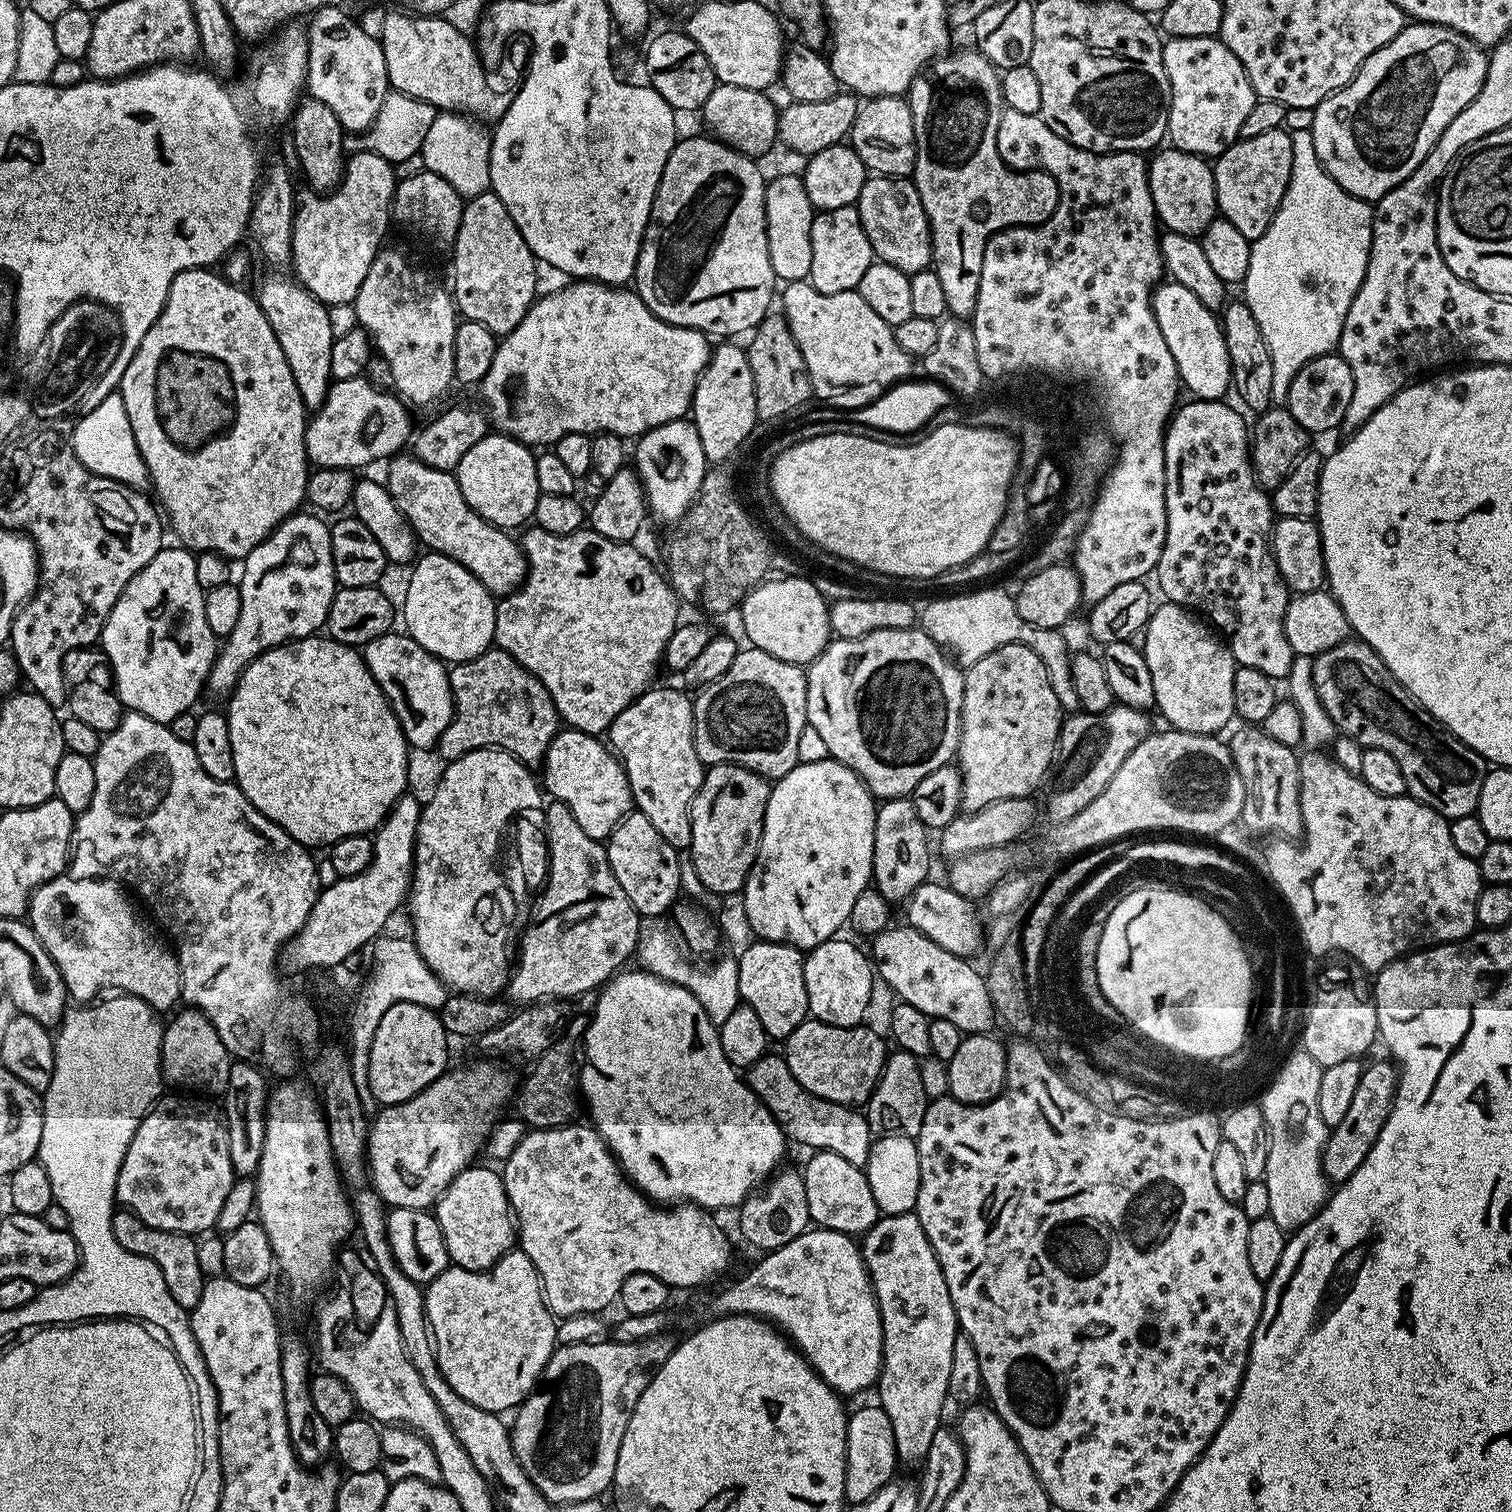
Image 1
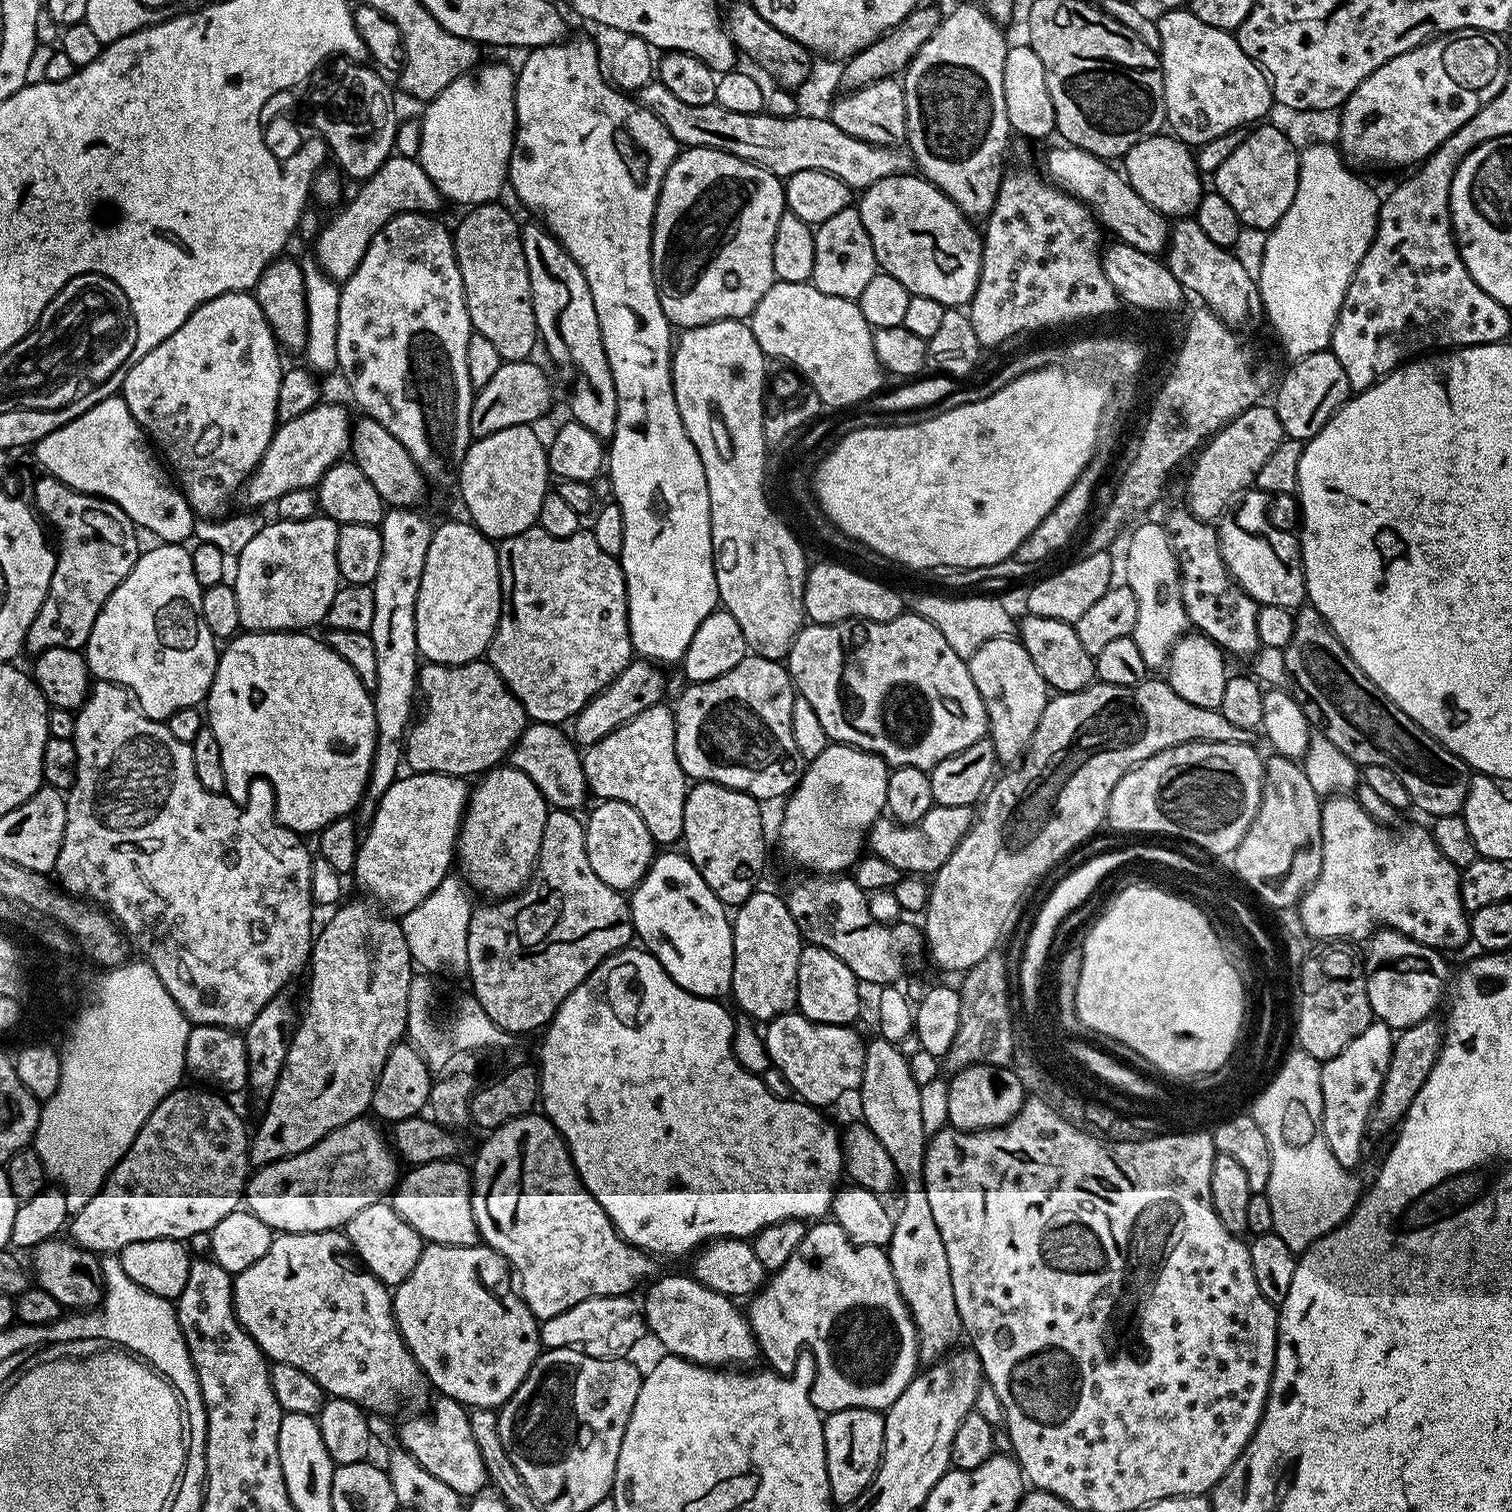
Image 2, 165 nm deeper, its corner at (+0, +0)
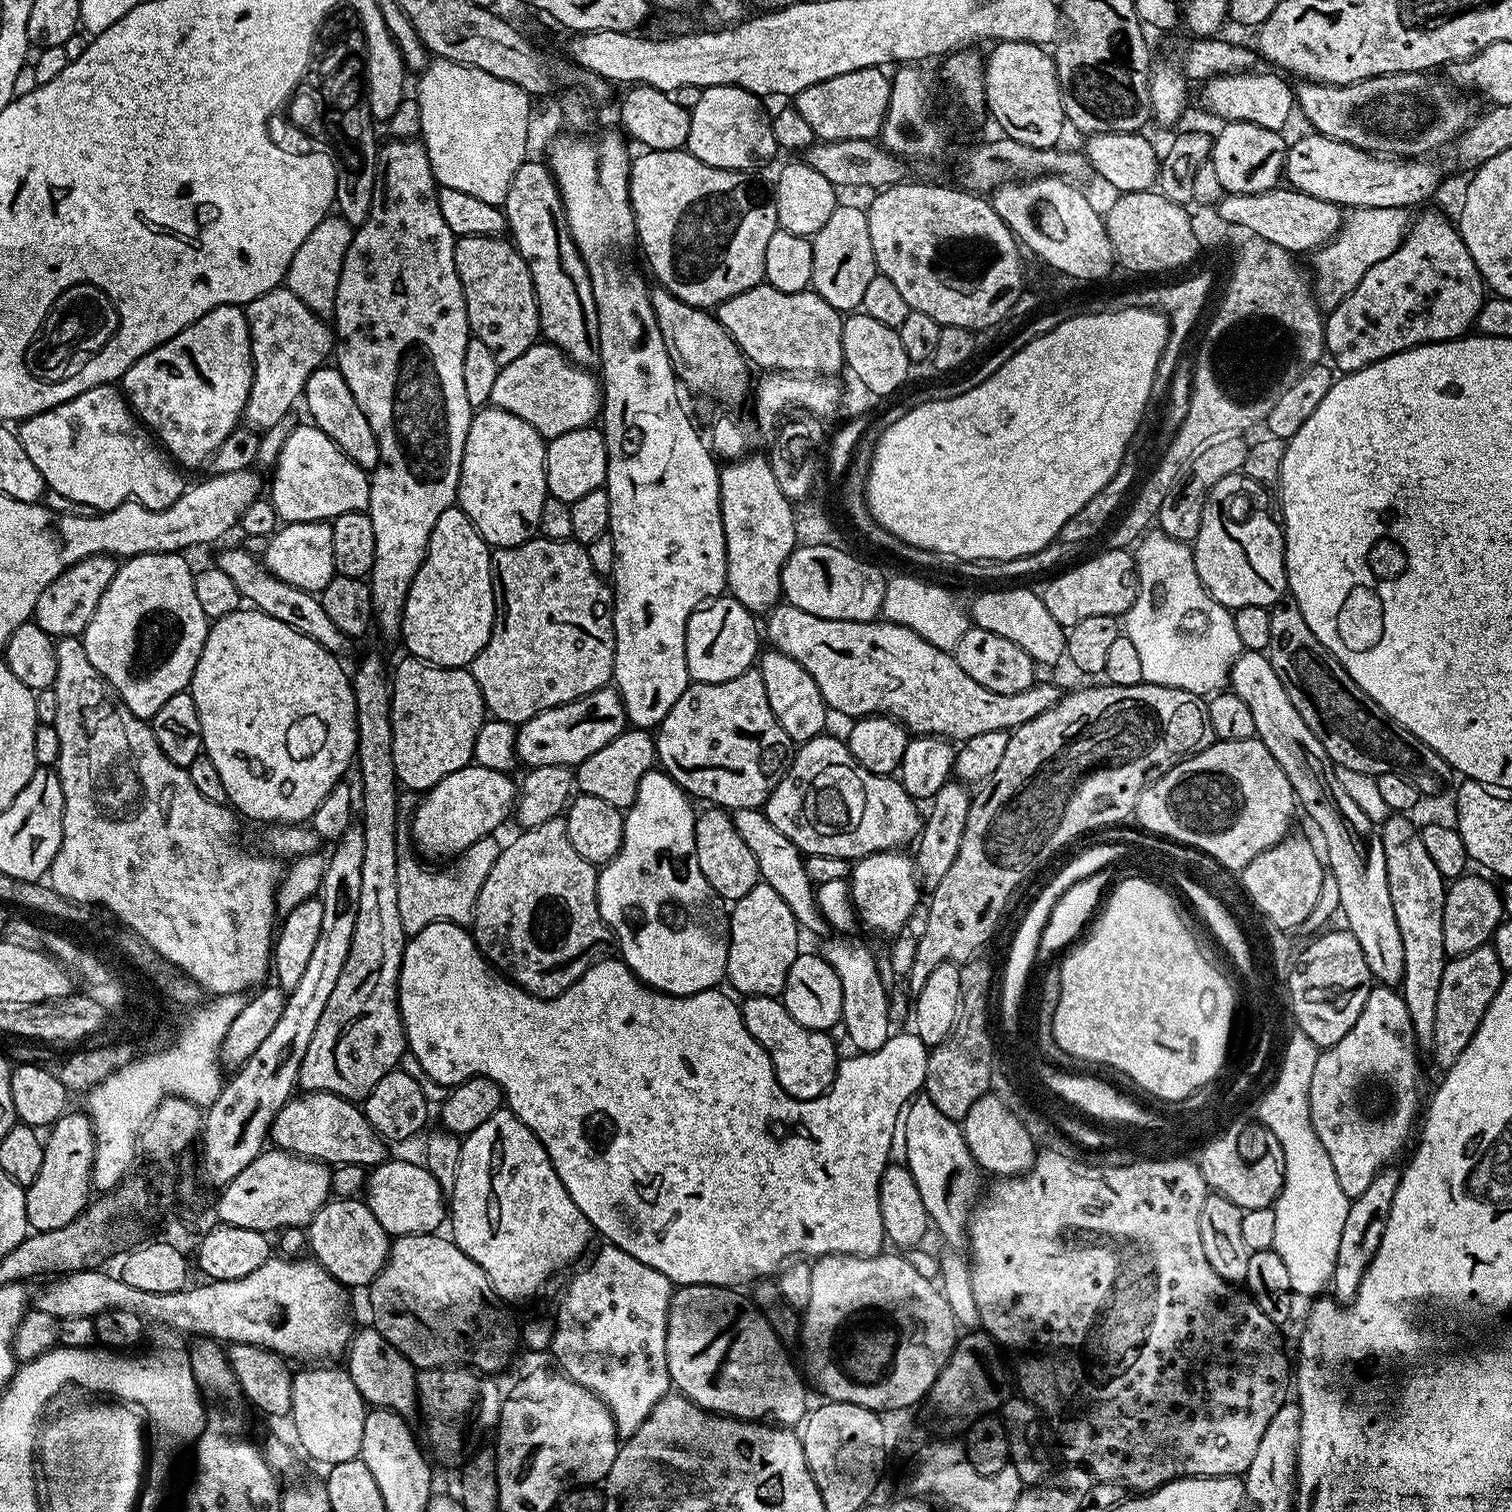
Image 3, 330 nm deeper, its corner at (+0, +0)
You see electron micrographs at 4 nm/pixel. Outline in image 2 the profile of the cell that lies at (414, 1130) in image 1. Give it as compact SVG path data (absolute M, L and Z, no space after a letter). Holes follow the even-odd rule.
M368 1118L351 1120L323 1136L310 1150L255 1169L248 1178L246 1208L276 1234L340 1230L358 1210L366 1210L395 1189L396 1164L385 1133L383 1136Z

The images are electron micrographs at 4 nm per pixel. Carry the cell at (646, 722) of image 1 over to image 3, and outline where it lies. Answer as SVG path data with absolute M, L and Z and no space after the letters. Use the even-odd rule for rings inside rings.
M629 727L614 742L606 742L598 754L590 754L586 762L575 765L574 784L583 795L602 798L610 806L627 810L636 801L638 786L647 772L653 771L657 763L656 741L651 731Z

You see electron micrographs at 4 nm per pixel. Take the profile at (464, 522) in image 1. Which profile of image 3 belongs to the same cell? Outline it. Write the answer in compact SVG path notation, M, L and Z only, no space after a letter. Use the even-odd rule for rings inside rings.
M325 366L314 370L304 387L303 403L308 403L308 412L317 428L323 430L338 445L342 454L346 454L359 468L371 470L378 466L380 451L374 438L374 430L370 430L370 422L366 422L366 414L358 410L358 402L354 402L354 394L350 394L350 386L342 378L339 368Z

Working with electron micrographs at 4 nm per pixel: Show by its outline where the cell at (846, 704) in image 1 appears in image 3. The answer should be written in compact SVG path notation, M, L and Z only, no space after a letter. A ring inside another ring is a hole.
M781 602L767 613L768 632L766 628L766 640L768 640L773 649L782 654L786 654L790 658L794 658L794 662L798 662L806 670L806 674L810 674L810 678L814 678L814 682L818 682L818 690L822 690L822 698L828 703L829 709L833 713L841 712L844 716L852 716L851 718L859 718L862 716L891 716L893 720L903 724L909 733L918 736L942 736L949 742L963 742L974 738L974 734L990 734L991 732L1008 732L1021 728L1026 722L1030 722L1034 718L1038 718L1038 714L1042 714L1046 710L1050 710L1055 706L1062 697L1061 690L1055 688L1052 684L1033 683L1031 688L1015 692L1014 694L998 694L994 690L990 690L986 686L978 686L978 682L974 682L974 678L970 678L970 674L966 674L966 670L962 670L962 666L958 666L955 655L951 652L944 652L938 646L934 646L930 642L926 642L926 638L922 638L918 634L914 634L914 630L910 630L901 624L889 624L887 622L869 622L867 620L831 620L830 618L818 618L814 614L806 614L802 610L798 610L798 606Z

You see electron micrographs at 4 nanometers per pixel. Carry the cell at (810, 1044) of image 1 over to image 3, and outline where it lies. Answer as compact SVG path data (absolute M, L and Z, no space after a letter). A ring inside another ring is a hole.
M749 996L743 1001L742 1011L746 1030L750 1030L766 1050L774 1066L774 1074L788 1096L796 1100L813 1100L827 1092L838 1071L836 1044L828 1032L819 1032L794 1022L783 1002L774 996Z

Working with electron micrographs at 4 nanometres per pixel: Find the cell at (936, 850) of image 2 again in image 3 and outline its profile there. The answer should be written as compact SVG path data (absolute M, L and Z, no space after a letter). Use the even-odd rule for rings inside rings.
M821 734L808 740L795 749L788 772L778 782L770 798L762 809L764 815L794 842L805 857L826 854L849 862L860 860L875 852L891 852L903 849L903 844L911 845L920 835L924 826L924 816L918 809L917 801L900 785L899 779L892 776L874 774L866 770L850 754L847 743L836 736Z

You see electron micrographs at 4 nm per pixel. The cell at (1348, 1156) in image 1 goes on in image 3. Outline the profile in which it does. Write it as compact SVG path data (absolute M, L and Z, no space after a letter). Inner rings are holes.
M1491 943L1478 946L1478 950L1470 950L1470 954L1453 956L1442 970L1442 982L1438 988L1438 1000L1434 1017L1434 1040L1430 1059L1447 1070L1462 1058L1462 1050L1470 1044L1470 1038L1478 1030L1490 1002L1494 1002L1494 994L1498 994L1498 986L1502 986L1505 978L1503 966L1498 962L1498 954L1494 954Z

